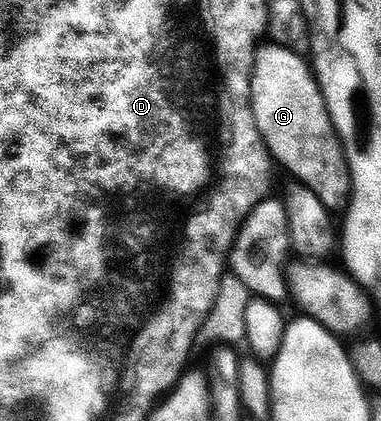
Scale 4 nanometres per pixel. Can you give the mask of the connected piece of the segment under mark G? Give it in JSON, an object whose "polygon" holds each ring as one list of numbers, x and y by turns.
{"polygon":[[262,45,257,52,257,63,253,65,253,83,249,93,249,105,255,116,255,124,261,133,261,139,269,150,269,157,278,167,282,166,287,173,300,185,311,188,315,196,319,196,321,203,331,212,341,212,348,207,351,197,351,183,349,180,349,163,345,161,345,152,341,148,341,141,333,131,325,101,317,79,313,77,310,63,299,58,294,49,288,45]]}

